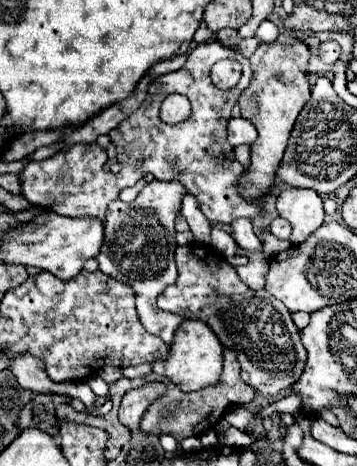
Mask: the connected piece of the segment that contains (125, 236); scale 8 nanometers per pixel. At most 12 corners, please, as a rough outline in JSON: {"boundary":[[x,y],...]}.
{"boundary":[[144,185],[108,205],[98,269],[130,285],[148,333],[172,343],[184,321],[156,297],[178,277],[186,187]]}

